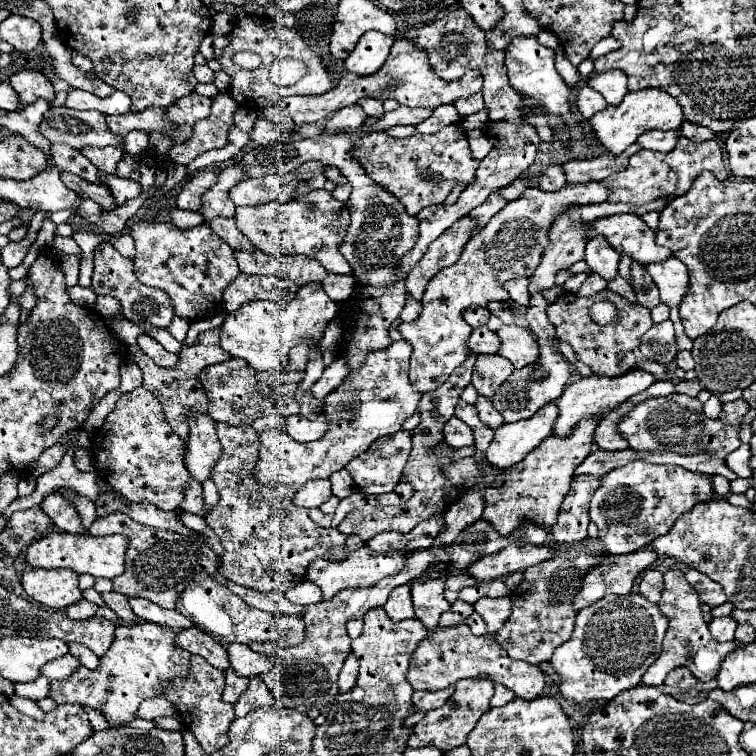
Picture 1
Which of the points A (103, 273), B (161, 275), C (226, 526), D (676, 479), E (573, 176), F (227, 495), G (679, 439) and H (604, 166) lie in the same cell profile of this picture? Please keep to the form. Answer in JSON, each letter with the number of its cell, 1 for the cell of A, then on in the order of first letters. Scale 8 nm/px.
{"A":1,"B":2,"C":3,"D":4,"E":5,"F":3,"G":6,"H":5}

